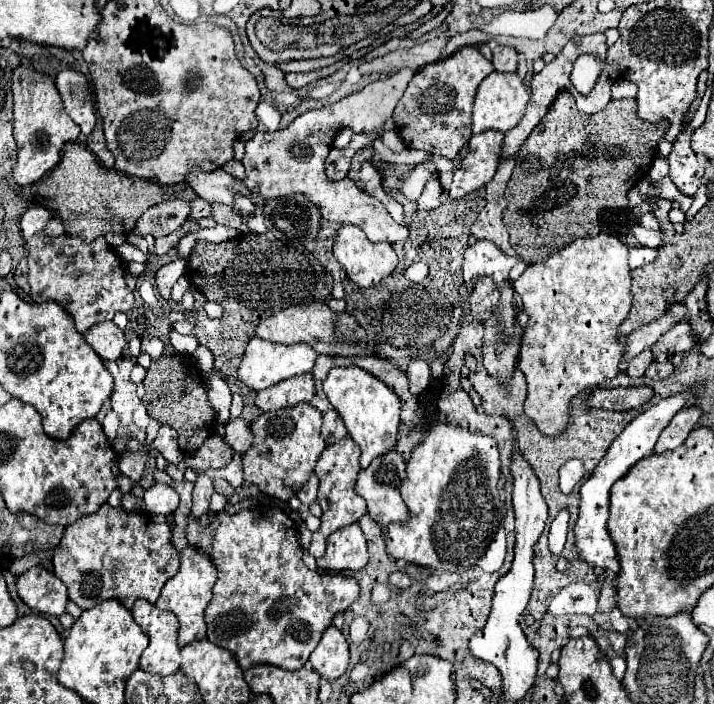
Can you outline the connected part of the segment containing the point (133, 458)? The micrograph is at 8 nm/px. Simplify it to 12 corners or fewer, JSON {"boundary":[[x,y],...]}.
{"boundary":[[146,449],[138,455],[124,451],[118,461],[122,475],[140,483]]}

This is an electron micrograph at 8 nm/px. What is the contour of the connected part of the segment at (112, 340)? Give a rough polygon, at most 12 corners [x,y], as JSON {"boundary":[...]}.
{"boundary":[[114,321],[96,323],[84,341],[102,361],[116,361],[126,347]]}

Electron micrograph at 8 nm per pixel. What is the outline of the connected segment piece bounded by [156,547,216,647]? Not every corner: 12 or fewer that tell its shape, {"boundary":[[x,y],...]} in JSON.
{"boundary":[[186,547],[156,607],[180,621],[178,645],[206,637],[214,563]]}

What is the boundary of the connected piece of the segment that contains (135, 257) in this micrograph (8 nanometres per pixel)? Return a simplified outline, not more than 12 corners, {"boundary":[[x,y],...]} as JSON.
{"boundary":[[127,242],[115,247],[126,262],[148,261],[147,255]]}

